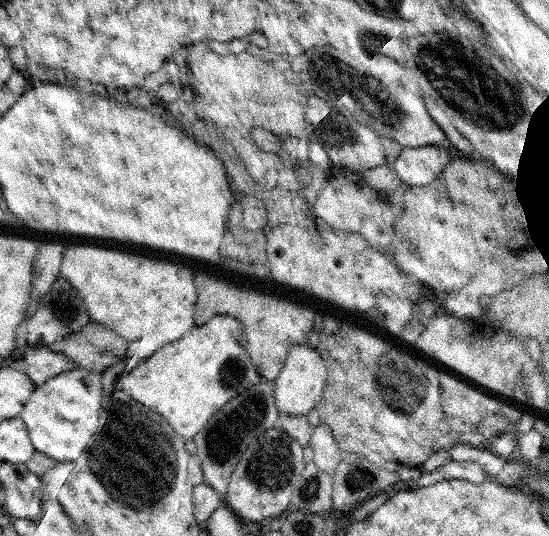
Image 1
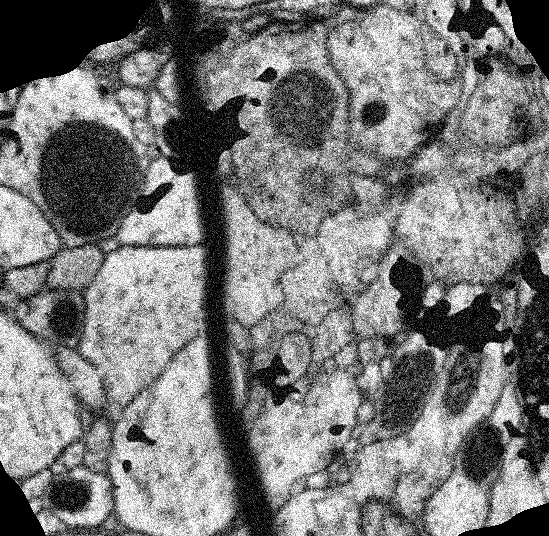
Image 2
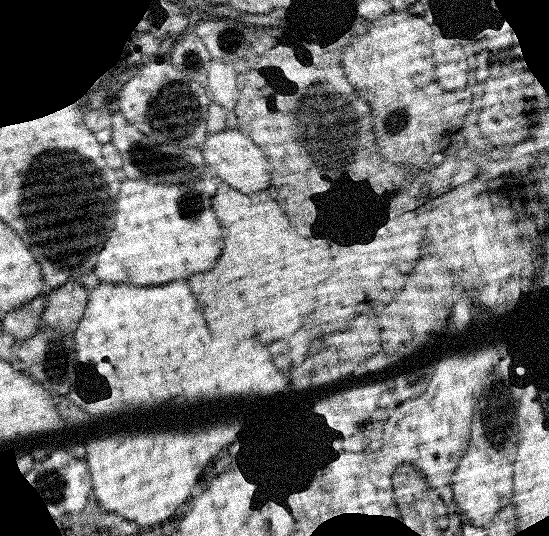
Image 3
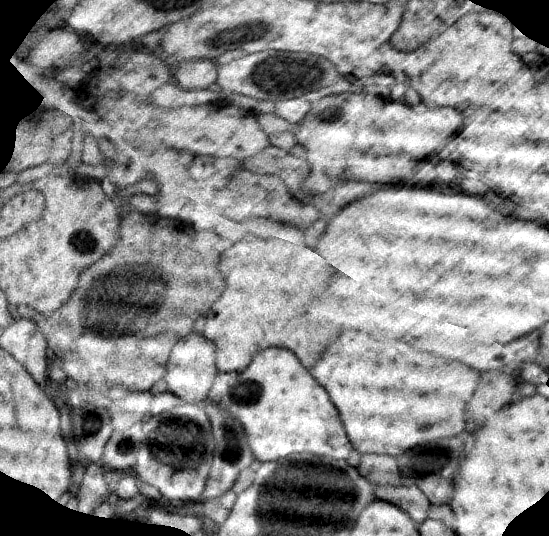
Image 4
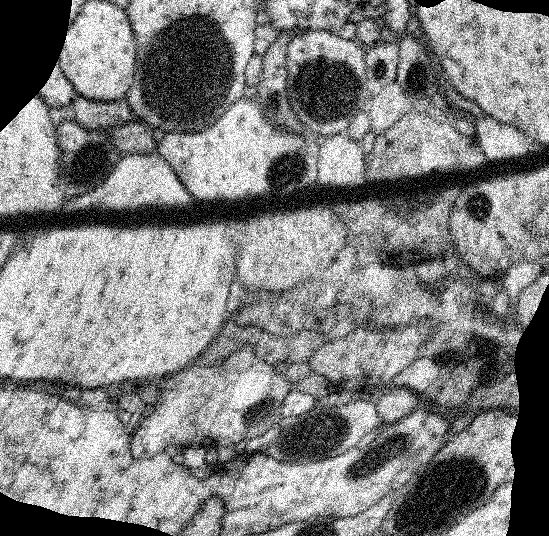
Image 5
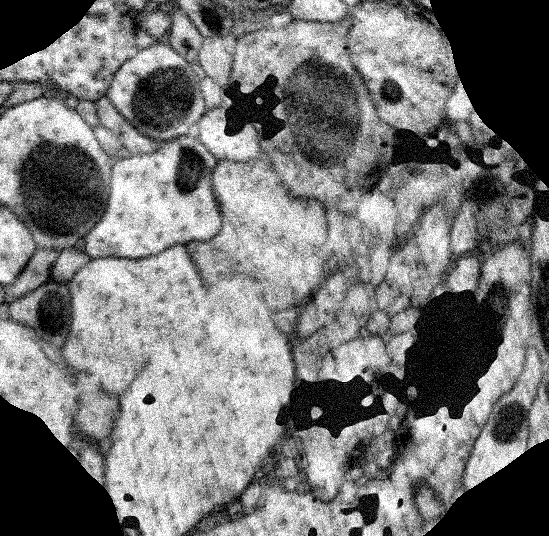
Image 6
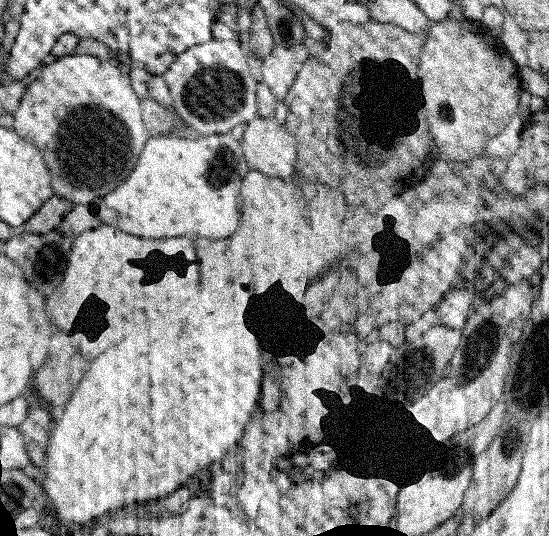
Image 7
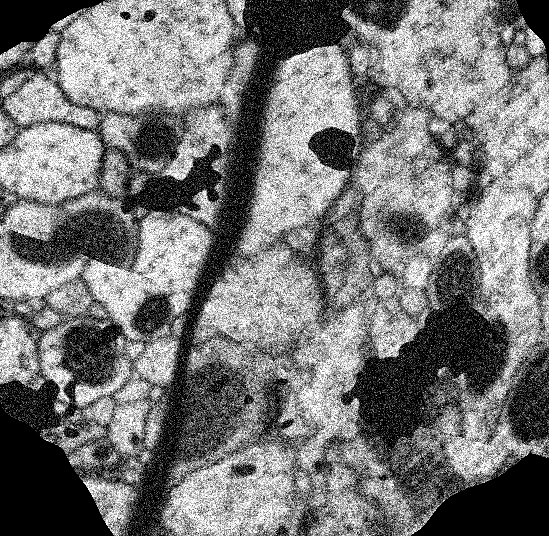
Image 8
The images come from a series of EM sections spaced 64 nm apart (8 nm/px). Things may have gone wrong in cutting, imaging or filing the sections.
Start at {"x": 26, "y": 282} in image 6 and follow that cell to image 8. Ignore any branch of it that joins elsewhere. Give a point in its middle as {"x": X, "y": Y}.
{"x": 114, "y": 183}

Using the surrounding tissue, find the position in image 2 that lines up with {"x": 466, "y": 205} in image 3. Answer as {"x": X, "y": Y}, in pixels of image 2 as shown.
{"x": 448, "y": 198}

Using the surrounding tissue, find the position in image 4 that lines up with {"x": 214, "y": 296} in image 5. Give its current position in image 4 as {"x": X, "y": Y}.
{"x": 331, "y": 238}

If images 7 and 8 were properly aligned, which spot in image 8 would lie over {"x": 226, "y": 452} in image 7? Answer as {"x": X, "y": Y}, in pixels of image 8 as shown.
{"x": 360, "y": 128}

